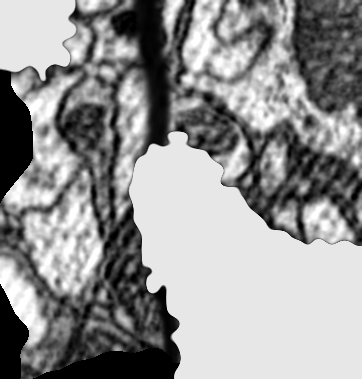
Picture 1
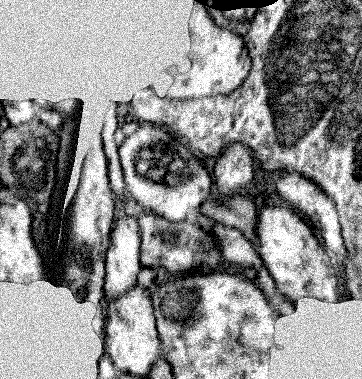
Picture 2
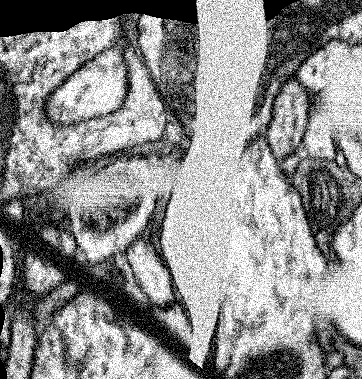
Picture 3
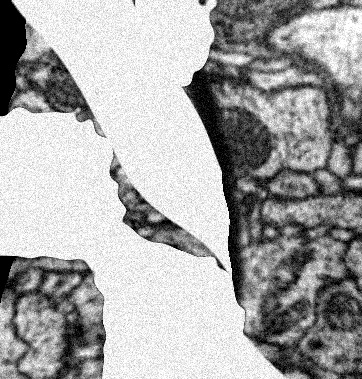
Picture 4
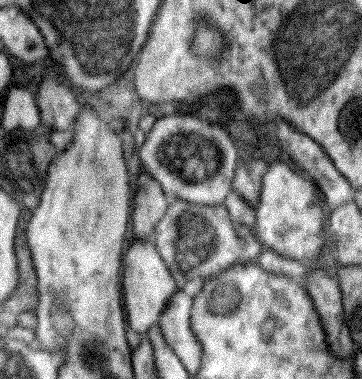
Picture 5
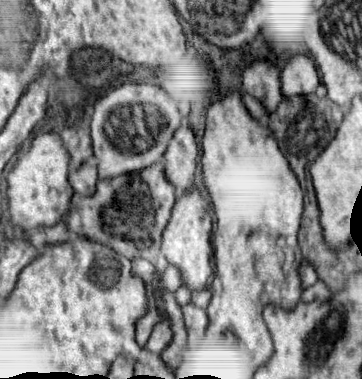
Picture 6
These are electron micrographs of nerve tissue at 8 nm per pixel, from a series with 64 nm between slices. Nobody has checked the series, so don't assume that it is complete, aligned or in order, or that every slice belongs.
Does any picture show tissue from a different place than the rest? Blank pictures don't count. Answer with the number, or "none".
4

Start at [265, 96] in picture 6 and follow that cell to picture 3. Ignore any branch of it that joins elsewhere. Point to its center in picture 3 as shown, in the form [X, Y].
[288, 123]

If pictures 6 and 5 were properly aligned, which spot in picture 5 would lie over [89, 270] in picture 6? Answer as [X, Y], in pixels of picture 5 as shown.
[241, 297]

